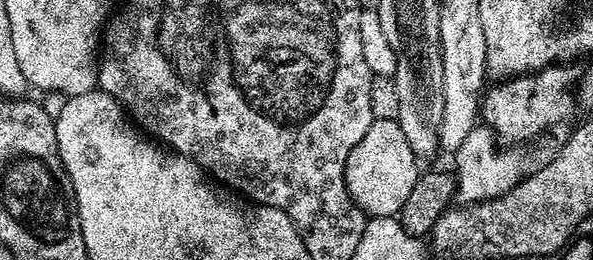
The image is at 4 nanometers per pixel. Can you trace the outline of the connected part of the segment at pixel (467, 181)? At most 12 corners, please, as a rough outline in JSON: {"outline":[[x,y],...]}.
{"outline":[[485,128],[455,151],[466,203],[498,198],[549,162]]}

